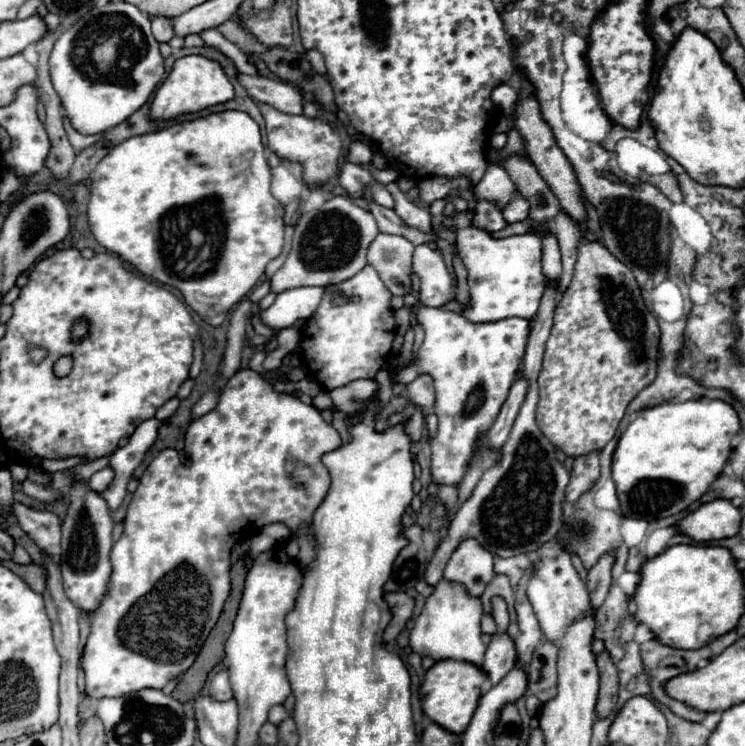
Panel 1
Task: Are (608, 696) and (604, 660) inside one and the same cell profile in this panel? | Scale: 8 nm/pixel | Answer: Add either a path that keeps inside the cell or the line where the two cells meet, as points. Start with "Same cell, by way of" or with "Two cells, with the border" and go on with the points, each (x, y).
Same cell, by way of (606, 678)

